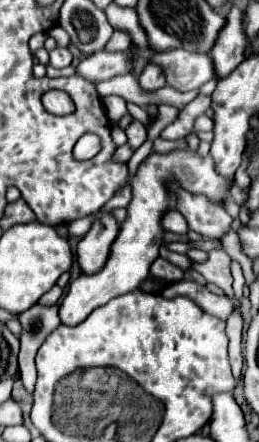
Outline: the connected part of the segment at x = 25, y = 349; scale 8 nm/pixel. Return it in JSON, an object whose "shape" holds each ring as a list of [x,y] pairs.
{"shape":[[[36,303],[28,311],[18,315],[18,321],[22,325],[22,331],[18,335],[20,339],[20,379],[24,383],[24,389],[32,395],[36,385],[36,367],[34,357],[44,339],[60,325],[58,319],[58,303],[54,305],[42,305]]]}

